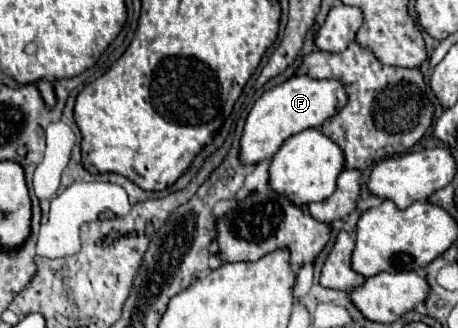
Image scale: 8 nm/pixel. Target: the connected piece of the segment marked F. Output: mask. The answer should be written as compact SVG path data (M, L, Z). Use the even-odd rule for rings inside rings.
M307 74L289 78L287 82L263 92L245 122L241 138L241 162L257 164L265 158L271 158L289 136L295 136L307 128L319 128L325 120L333 118L345 104L347 92L339 80L315 80Z

